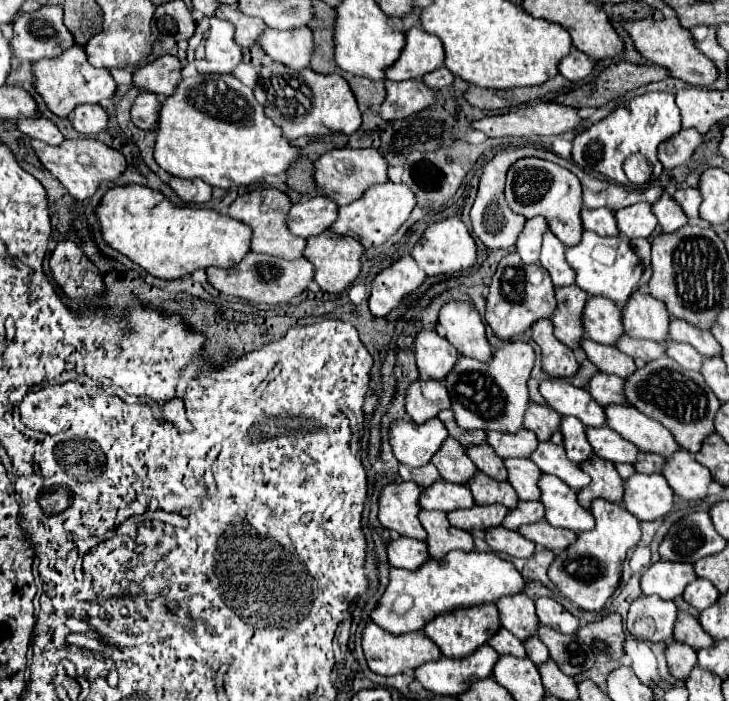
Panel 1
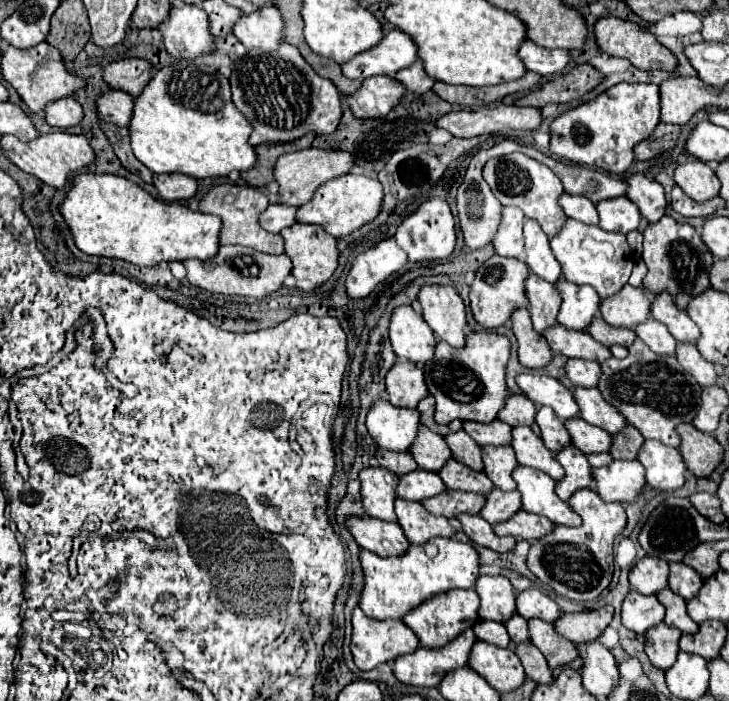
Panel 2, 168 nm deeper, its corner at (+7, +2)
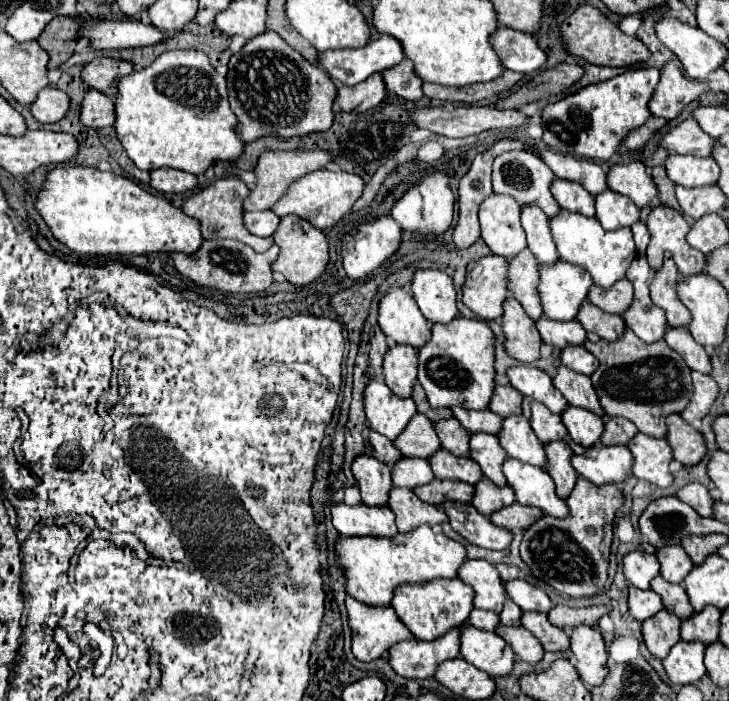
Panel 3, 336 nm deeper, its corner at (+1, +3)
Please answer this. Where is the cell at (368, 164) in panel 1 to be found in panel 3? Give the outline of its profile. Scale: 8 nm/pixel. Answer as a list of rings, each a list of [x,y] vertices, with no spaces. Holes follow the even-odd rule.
[[[292,150],[292,152],[264,152],[260,160],[256,162],[254,174],[256,174],[256,186],[250,190],[248,200],[244,200],[244,210],[268,210],[276,204],[276,200],[286,192],[288,184],[292,184],[296,178],[324,168],[332,158],[328,152],[322,150]]]

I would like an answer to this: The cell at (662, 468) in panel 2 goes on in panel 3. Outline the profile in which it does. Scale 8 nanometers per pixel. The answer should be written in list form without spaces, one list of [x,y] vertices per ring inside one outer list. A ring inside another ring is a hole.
[[[636,434],[628,444],[626,444],[634,456],[632,464],[632,474],[640,480],[652,482],[660,488],[666,488],[672,484],[672,472],[668,468],[672,460],[672,448],[668,446],[666,440],[650,438],[644,434]]]

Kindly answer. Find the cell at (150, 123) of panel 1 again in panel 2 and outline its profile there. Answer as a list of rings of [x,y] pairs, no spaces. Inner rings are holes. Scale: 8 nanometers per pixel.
[[[110,89],[108,93],[100,95],[96,103],[98,103],[98,115],[102,121],[114,123],[118,127],[126,127],[130,123],[130,117],[134,111],[134,99],[130,99],[128,93]]]

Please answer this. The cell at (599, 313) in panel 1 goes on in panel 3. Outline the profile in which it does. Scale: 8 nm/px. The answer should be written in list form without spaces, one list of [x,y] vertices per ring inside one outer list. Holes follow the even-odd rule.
[[[556,260],[556,264],[538,264],[540,282],[536,286],[546,318],[572,320],[580,304],[588,298],[588,288],[594,284],[592,276],[578,264]]]

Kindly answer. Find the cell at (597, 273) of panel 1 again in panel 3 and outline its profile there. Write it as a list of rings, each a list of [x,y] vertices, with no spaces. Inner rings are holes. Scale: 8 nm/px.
[[[560,210],[556,218],[550,220],[550,230],[556,242],[558,256],[566,262],[578,264],[586,268],[594,280],[596,286],[608,288],[616,280],[624,278],[630,262],[636,258],[634,250],[634,238],[630,228],[620,228],[620,230],[604,230],[596,218],[586,218],[568,210]]]

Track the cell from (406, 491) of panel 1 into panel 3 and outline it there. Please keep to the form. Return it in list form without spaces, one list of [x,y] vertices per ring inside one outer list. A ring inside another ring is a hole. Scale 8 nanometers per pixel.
[[[360,454],[352,462],[352,474],[362,490],[362,502],[366,506],[384,506],[392,488],[390,466],[376,460],[370,454]]]

